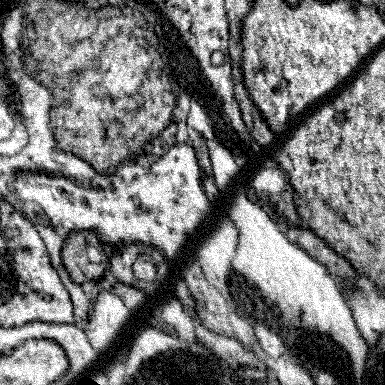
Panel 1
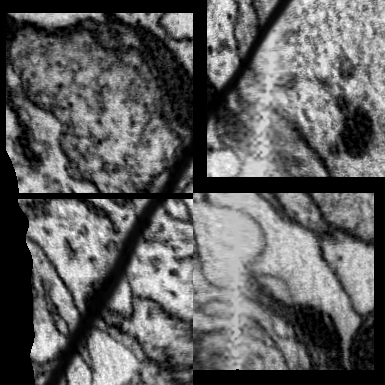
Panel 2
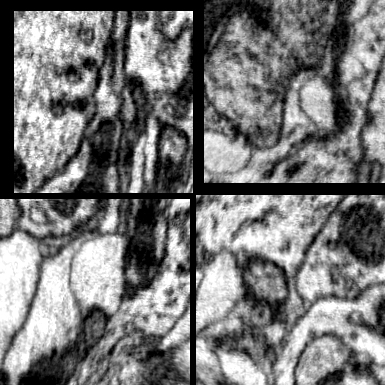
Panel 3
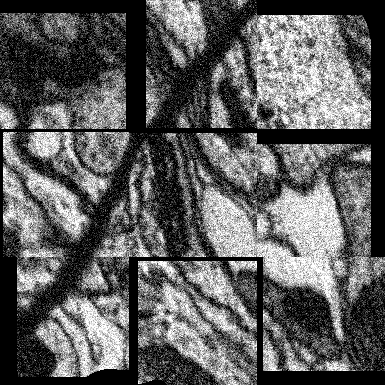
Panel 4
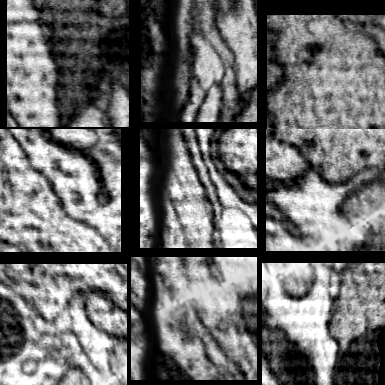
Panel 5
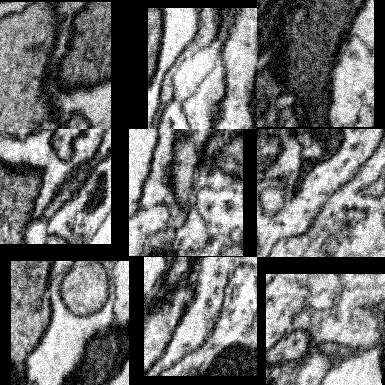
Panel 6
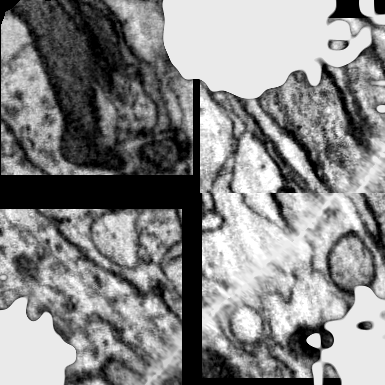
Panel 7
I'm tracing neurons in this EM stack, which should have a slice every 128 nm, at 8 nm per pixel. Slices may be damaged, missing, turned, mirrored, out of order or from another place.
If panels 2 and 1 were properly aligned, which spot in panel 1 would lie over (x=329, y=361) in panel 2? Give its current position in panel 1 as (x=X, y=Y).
(x=326, y=380)

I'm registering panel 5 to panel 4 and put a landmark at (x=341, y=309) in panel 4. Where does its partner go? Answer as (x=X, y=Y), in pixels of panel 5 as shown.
(x=329, y=357)

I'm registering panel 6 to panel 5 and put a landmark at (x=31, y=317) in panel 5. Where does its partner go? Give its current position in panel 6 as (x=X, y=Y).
(x=369, y=345)

